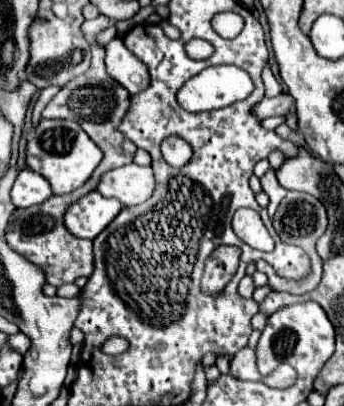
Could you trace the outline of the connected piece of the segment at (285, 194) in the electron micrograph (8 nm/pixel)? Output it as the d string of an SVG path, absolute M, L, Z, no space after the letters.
M269 170L263 178L261 178L261 186L263 186L263 192L271 198L271 208L275 210L273 214L273 228L275 232L279 234L279 238L287 244L293 244L293 246L301 246L309 258L311 258L311 268L313 268L313 274L305 280L305 282L299 282L299 284L293 284L293 282L287 282L289 288L273 288L277 292L289 292L289 294L305 294L305 292L311 292L313 288L317 288L317 284L321 282L321 274L323 274L323 260L321 256L317 256L317 250L315 250L315 244L317 240L323 236L325 228L327 228L327 212L323 208L323 204L305 194L305 192L289 192L289 190L283 190L275 178L275 172Z

